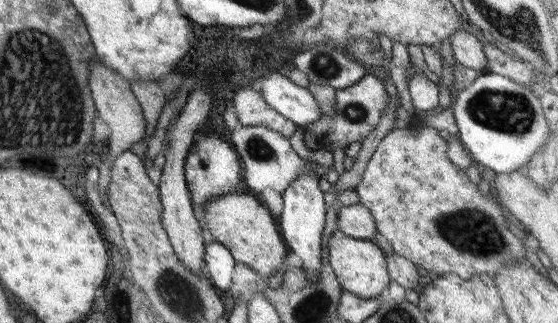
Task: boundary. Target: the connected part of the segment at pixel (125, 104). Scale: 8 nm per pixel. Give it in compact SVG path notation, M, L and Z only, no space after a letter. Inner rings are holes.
M96 55L92 56L92 62L90 62L88 69L90 69L90 74L88 74L87 82L91 91L93 105L100 119L106 123L111 131L107 140L108 151L106 152L109 156L98 168L98 179L96 182L98 196L103 204L103 196L107 195L108 179L111 178L111 168L114 159L124 150L130 149L134 142L147 138L142 110L130 89L129 83L124 78L120 78L120 74L114 72L114 70L106 68Z

